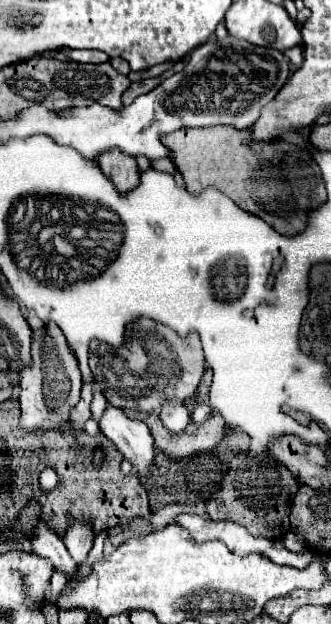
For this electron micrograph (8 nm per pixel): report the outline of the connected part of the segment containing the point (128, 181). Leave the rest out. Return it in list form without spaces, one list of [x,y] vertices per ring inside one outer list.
[[[111,148],[99,154],[97,164],[119,192],[129,192],[139,184],[139,168],[135,158],[123,154],[119,148]]]

